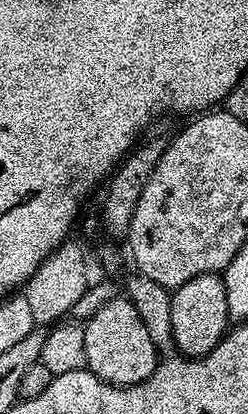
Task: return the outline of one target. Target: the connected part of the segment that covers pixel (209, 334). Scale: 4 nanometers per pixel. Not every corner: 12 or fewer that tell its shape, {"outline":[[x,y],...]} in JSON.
{"outline":[[222,275],[170,293],[171,336],[187,358],[207,356],[229,328]]}

